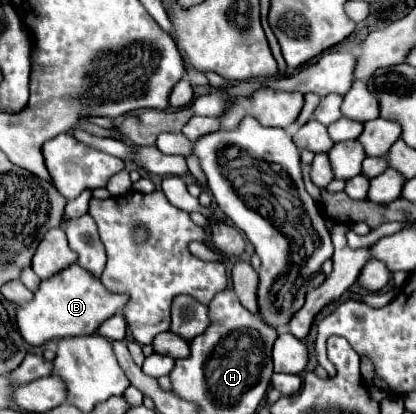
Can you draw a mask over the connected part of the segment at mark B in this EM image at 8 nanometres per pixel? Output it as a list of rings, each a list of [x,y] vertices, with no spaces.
[[[74,263],[66,267],[66,271],[42,281],[34,291],[34,299],[16,307],[16,329],[32,347],[40,347],[46,341],[64,335],[92,335],[98,325],[112,317],[124,303],[126,295],[114,295],[106,291],[100,279],[90,277],[90,273]]]

